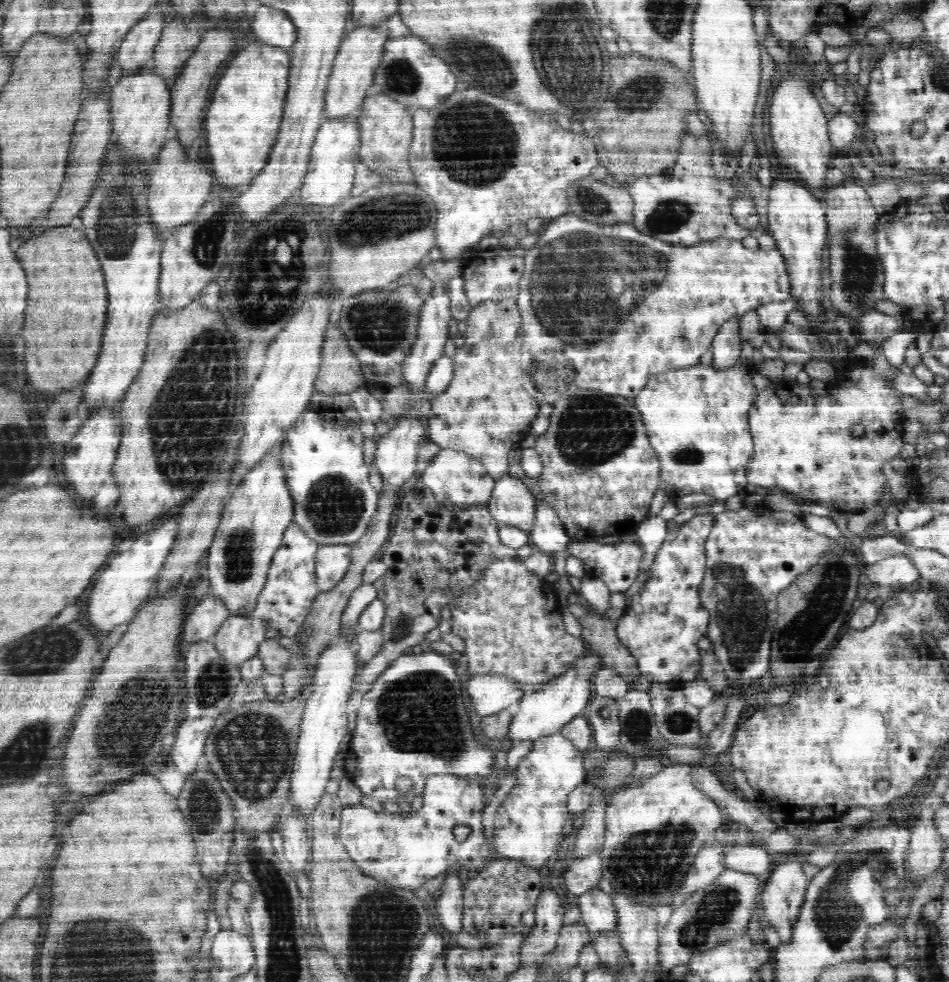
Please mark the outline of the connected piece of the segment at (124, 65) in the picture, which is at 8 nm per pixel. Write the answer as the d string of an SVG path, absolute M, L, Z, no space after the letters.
M151 6L147 13L128 31L121 42L116 64L124 75L139 71L141 67L152 67L153 55L164 30L164 14L158 6Z

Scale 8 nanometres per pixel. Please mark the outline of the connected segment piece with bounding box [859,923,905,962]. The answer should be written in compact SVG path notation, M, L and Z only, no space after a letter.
M880 923L876 924L874 928L870 927L866 940L864 940L863 954L859 962L886 960L888 946L904 936L903 926L900 926L900 929L894 929L893 926Z

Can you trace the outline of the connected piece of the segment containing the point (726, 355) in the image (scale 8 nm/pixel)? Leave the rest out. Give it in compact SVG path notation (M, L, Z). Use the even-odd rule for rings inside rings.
M740 317L724 322L724 325L715 331L711 351L712 364L718 370L728 370L739 363L742 346L739 331Z

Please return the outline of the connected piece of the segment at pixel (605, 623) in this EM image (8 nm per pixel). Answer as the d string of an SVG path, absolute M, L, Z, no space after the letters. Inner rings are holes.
M567 604L570 612L582 626L581 638L601 659L602 667L616 671L629 684L641 676L636 658L619 642L616 633L617 620L609 619L599 613L590 614L586 607Z

